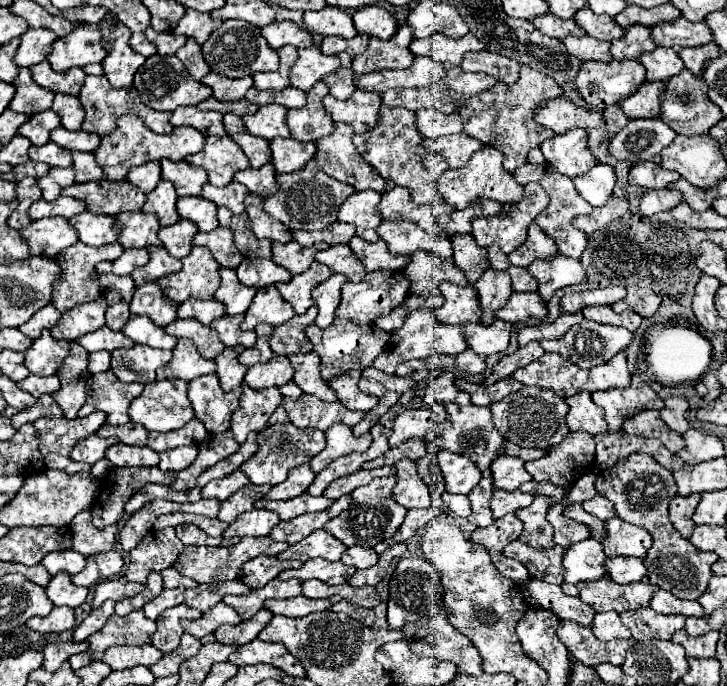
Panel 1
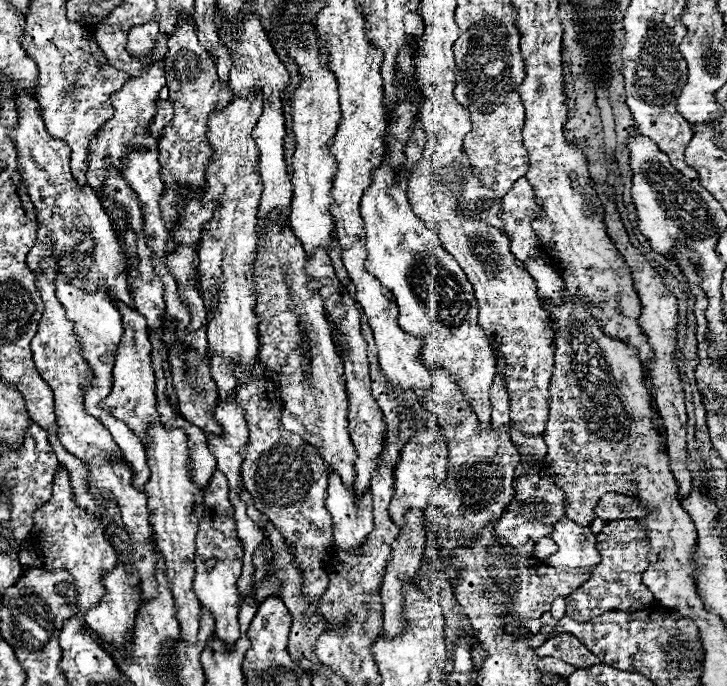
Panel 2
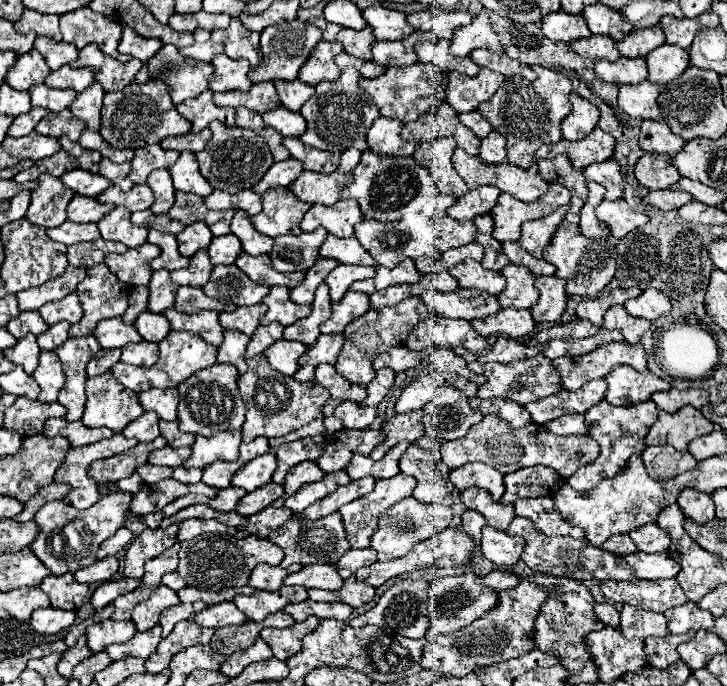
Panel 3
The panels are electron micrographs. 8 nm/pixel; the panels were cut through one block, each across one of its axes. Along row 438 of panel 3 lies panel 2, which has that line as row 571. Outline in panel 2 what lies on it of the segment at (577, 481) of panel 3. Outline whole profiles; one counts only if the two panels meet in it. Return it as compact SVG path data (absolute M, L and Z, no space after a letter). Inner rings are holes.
M610 520L600 534L596 534L602 562L596 566L590 580L576 592L564 598L566 616L576 622L588 622L604 612L622 610L636 612L650 608L654 602L652 592L642 584L642 574L648 568L648 534L640 530L638 520Z

